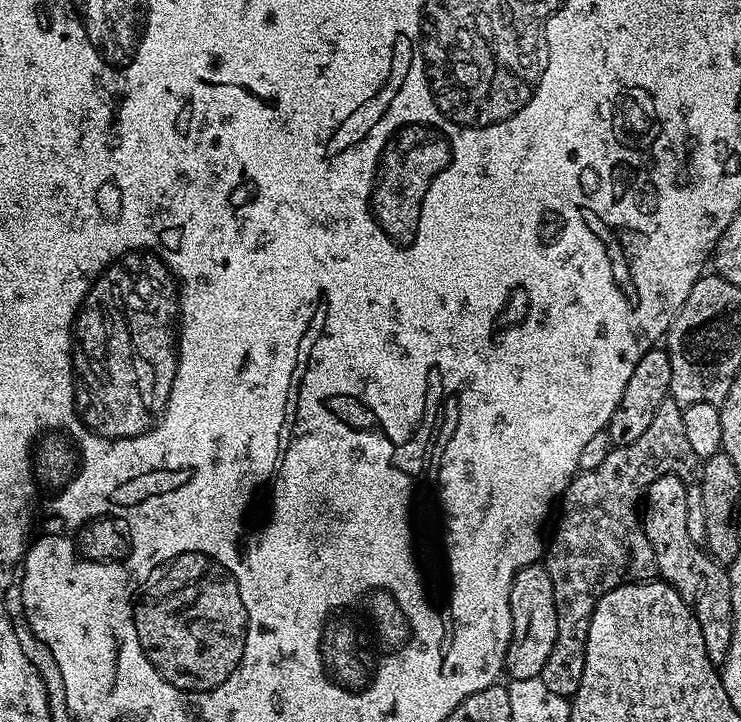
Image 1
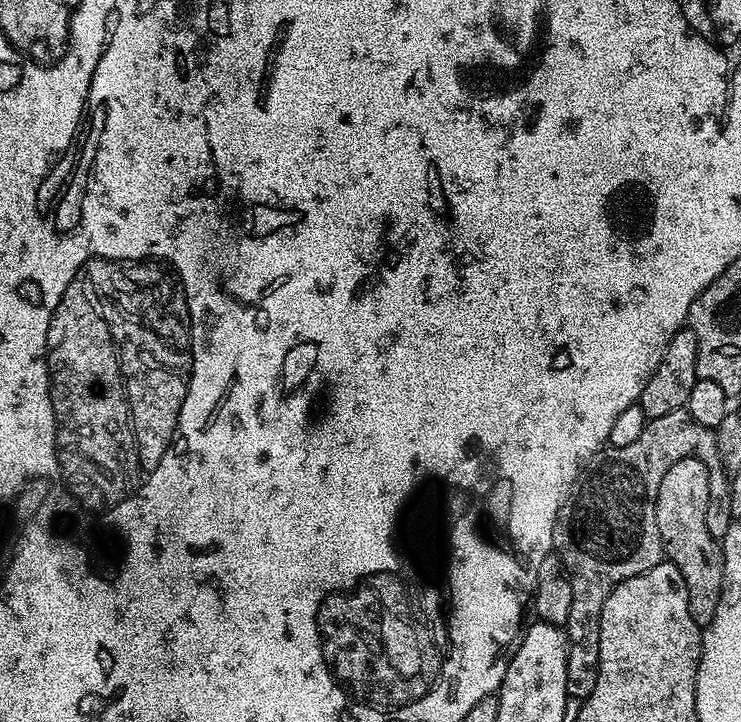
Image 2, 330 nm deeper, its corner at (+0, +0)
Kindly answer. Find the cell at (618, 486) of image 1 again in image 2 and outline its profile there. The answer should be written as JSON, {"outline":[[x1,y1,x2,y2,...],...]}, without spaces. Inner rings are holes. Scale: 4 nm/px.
{"outline":[[681,410,674,414,662,414,662,418,654,418,649,420,648,425,642,430,642,434,635,442,630,442,630,446,611,446,605,447,596,453,591,460,584,466,578,483,573,487,570,495,567,497,566,505,568,509,563,509,561,519,554,528,554,544,557,544,560,562,564,566,564,571,568,573,568,581,572,587,572,601,570,602,570,618,566,625,566,635,568,638,568,657,566,658,566,682,568,683,568,694,572,698,583,698,588,696,594,690,594,686,598,682,598,670,600,669,600,619,602,618,602,606,606,602,606,598,610,598,610,594,622,582,626,582,630,578,634,578,638,574,642,574,646,570,650,570,654,566,658,566,665,559,664,544,660,541,660,531,658,530,658,522,656,521,656,495,658,494,658,486,662,482,662,474,666,474,666,470,670,470,670,466,674,466,674,462,682,462,682,458,690,458,691,456,700,456,704,452,711,453,714,448,714,436,709,428,702,426,698,422,694,422,694,418,690,418,687,410]]}

